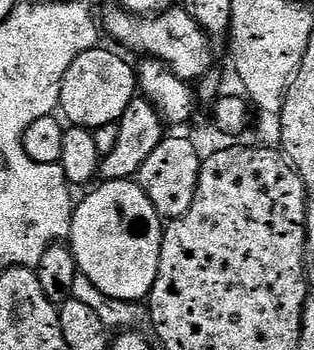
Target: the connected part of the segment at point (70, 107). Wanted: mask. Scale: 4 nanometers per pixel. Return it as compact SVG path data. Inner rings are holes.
M96 47L85 51L85 55L77 55L77 59L73 59L73 67L65 71L65 79L61 83L59 109L68 122L71 120L72 126L94 131L106 125L114 125L122 119L125 107L129 107L129 103L137 96L137 73L133 65L125 58L103 48Z

